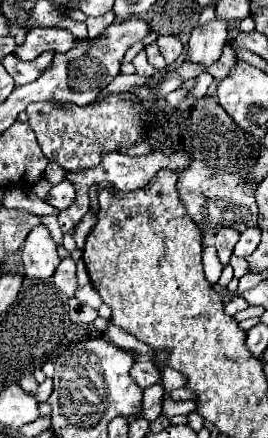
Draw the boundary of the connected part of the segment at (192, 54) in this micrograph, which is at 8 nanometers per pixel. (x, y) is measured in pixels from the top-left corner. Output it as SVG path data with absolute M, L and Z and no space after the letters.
M214 17L212 21L198 25L192 35L190 35L190 45L188 45L188 61L202 63L202 65L212 65L222 53L222 47L226 45L228 39L228 21Z

